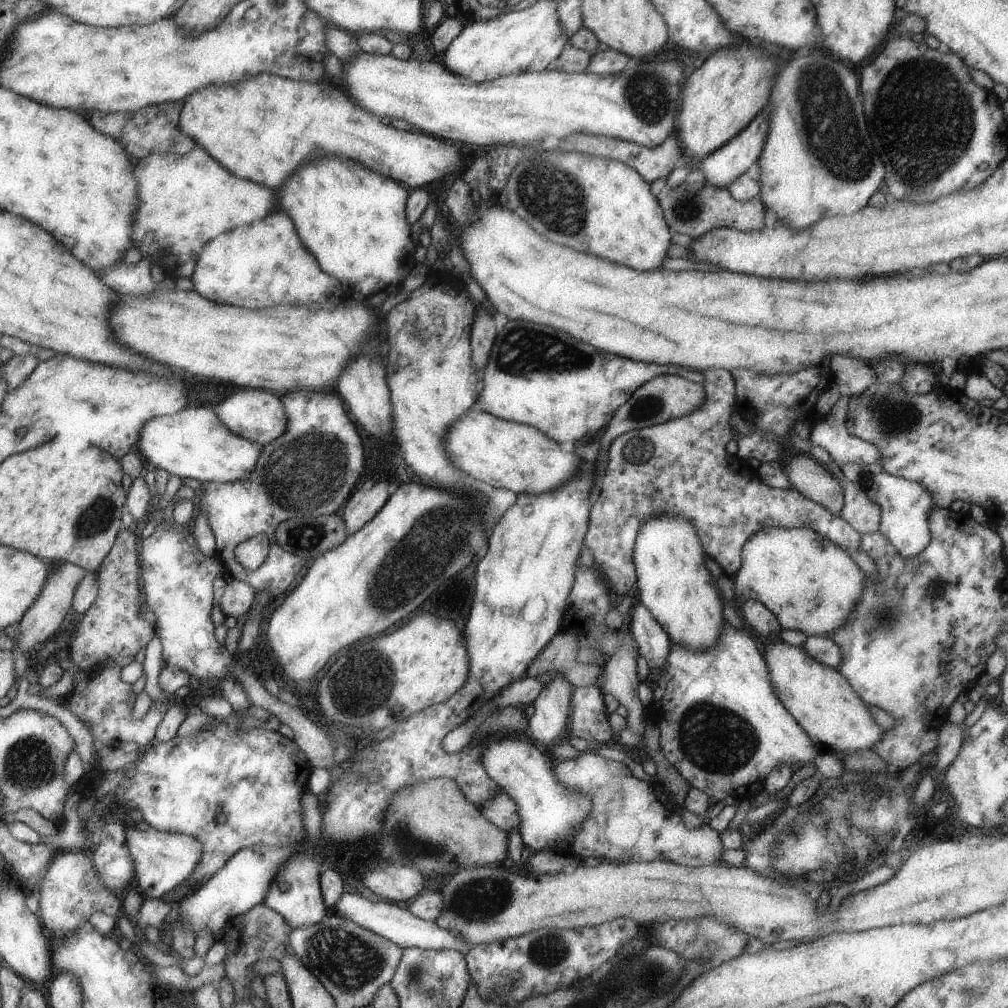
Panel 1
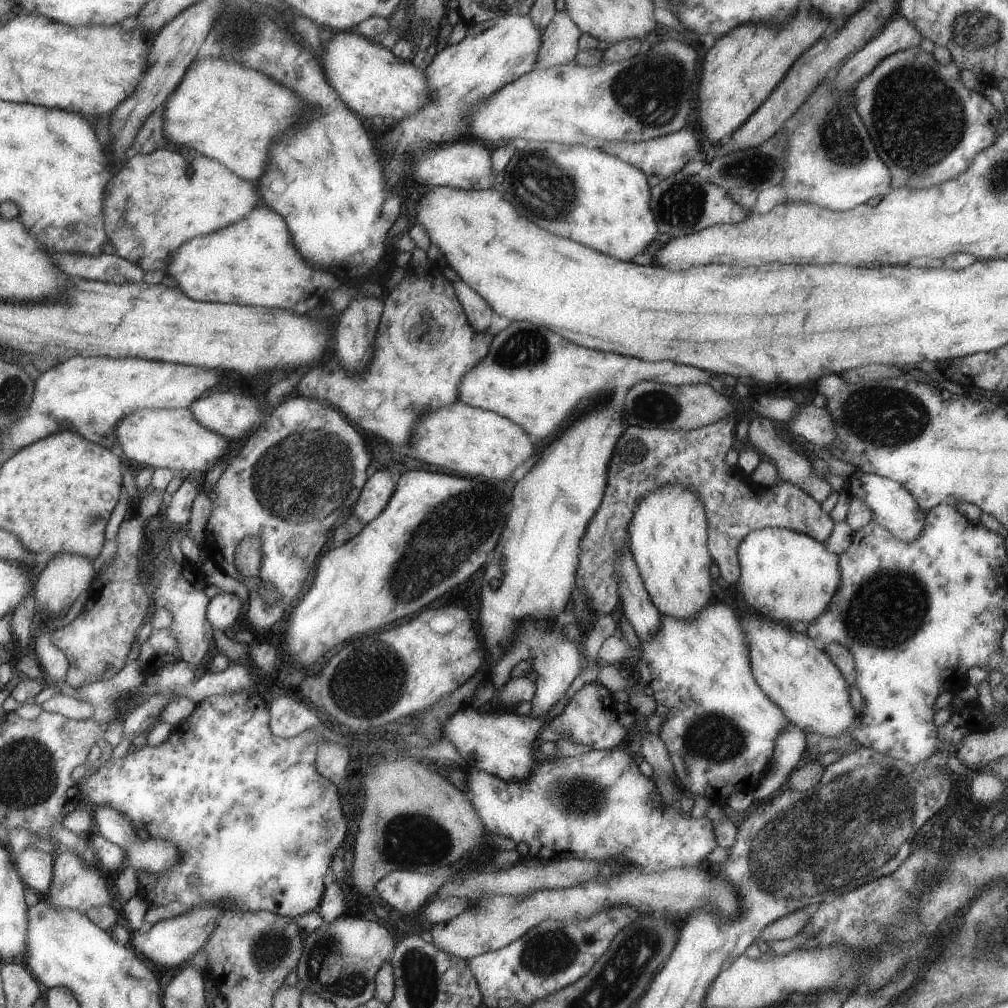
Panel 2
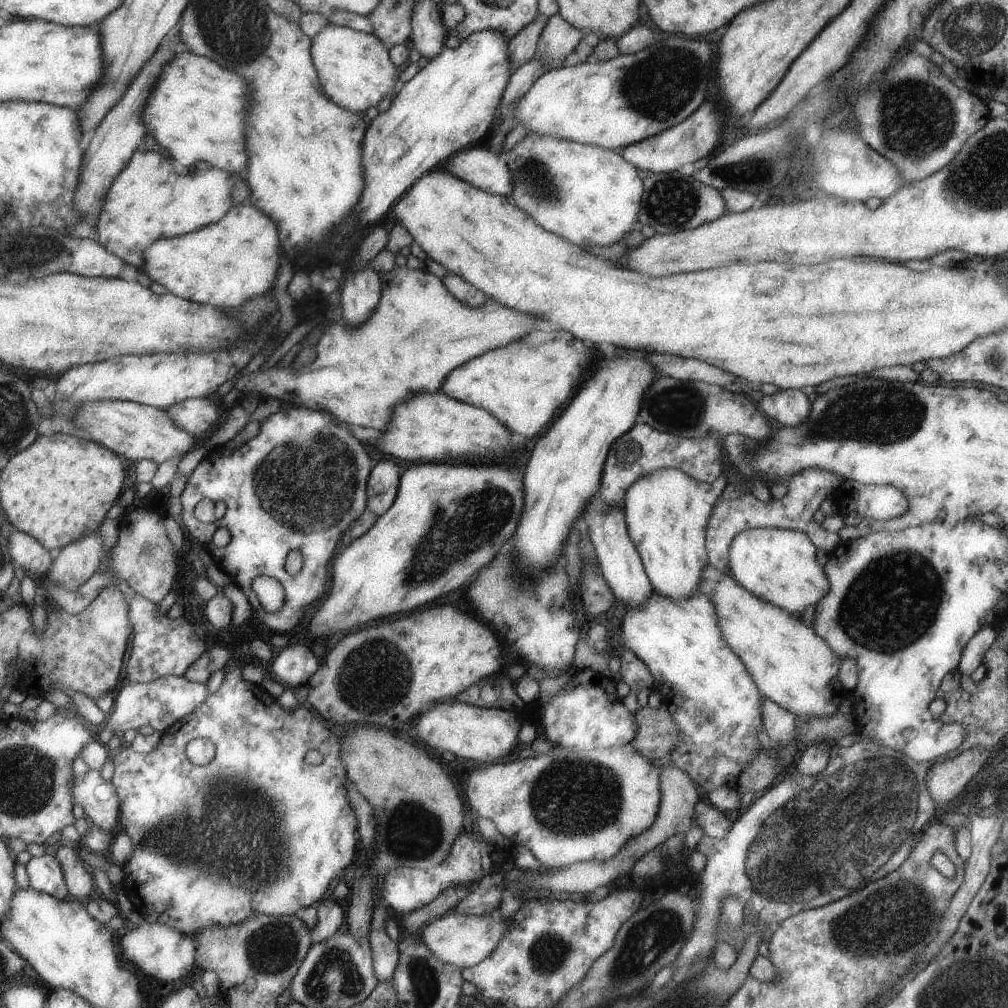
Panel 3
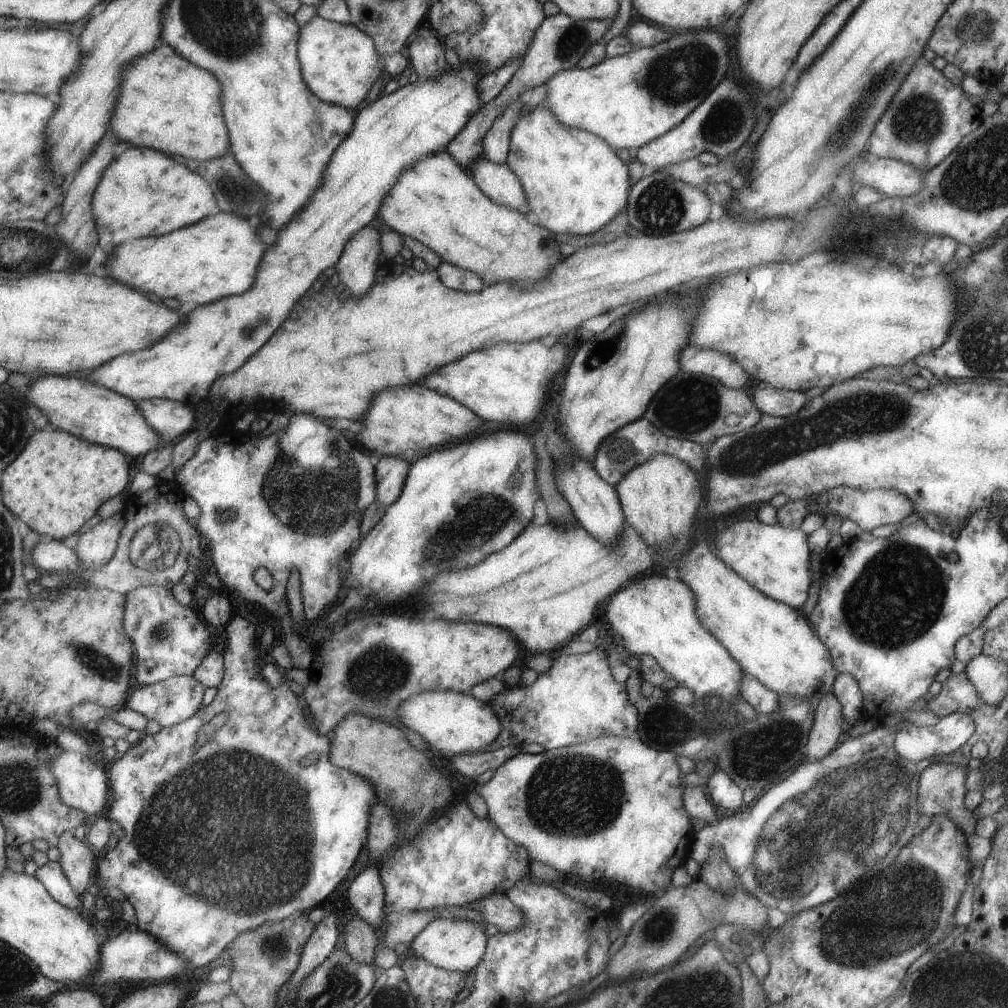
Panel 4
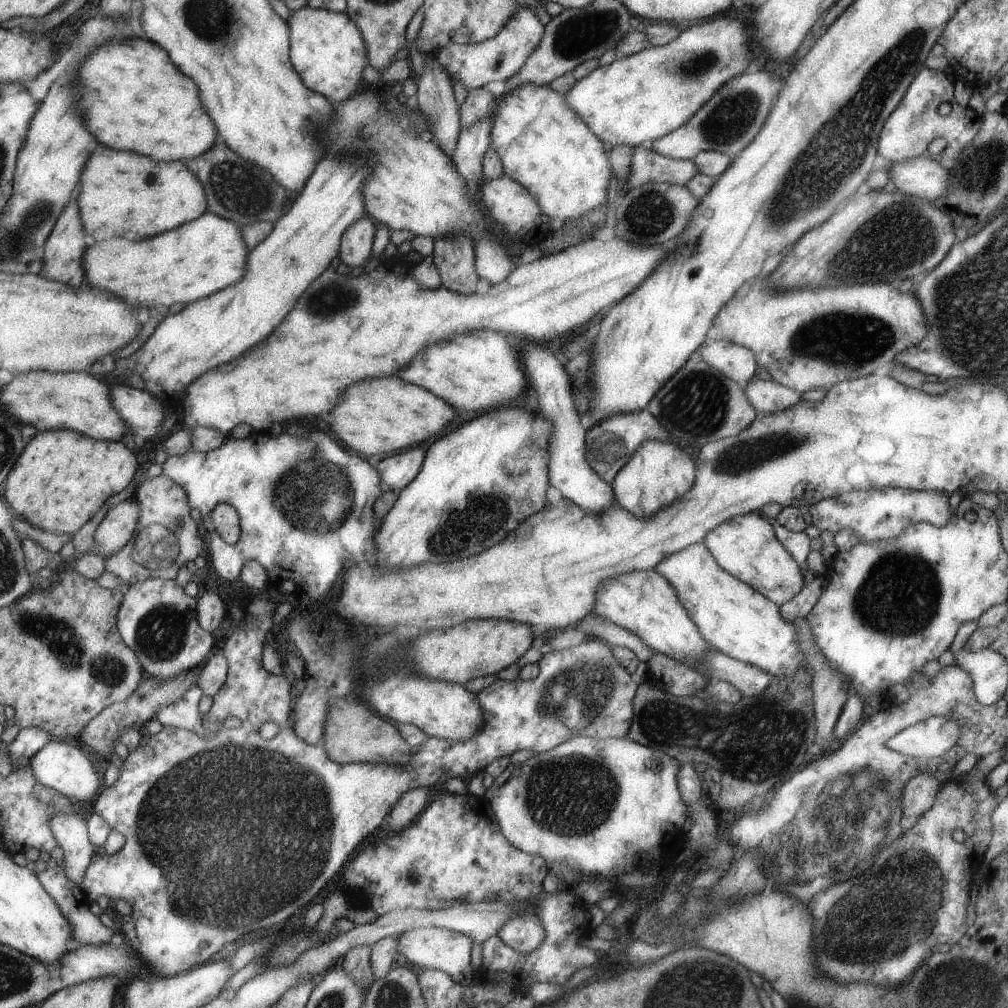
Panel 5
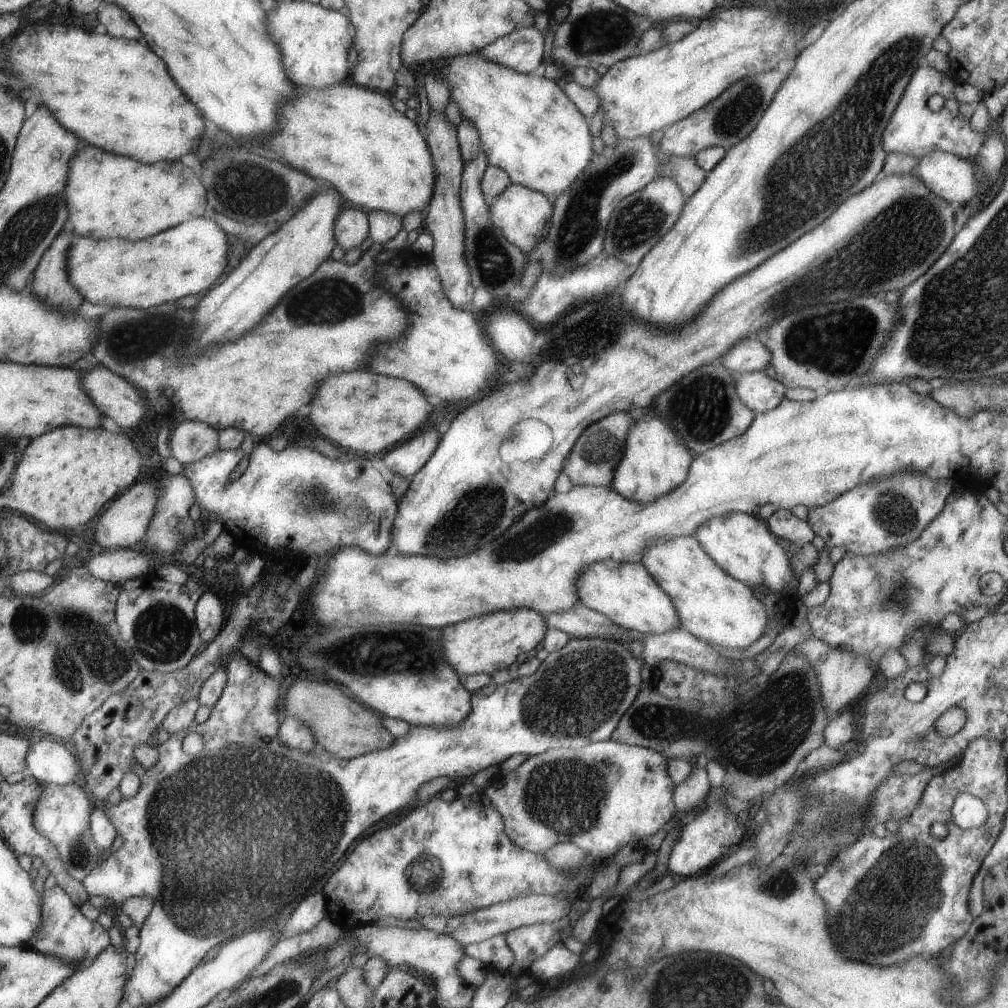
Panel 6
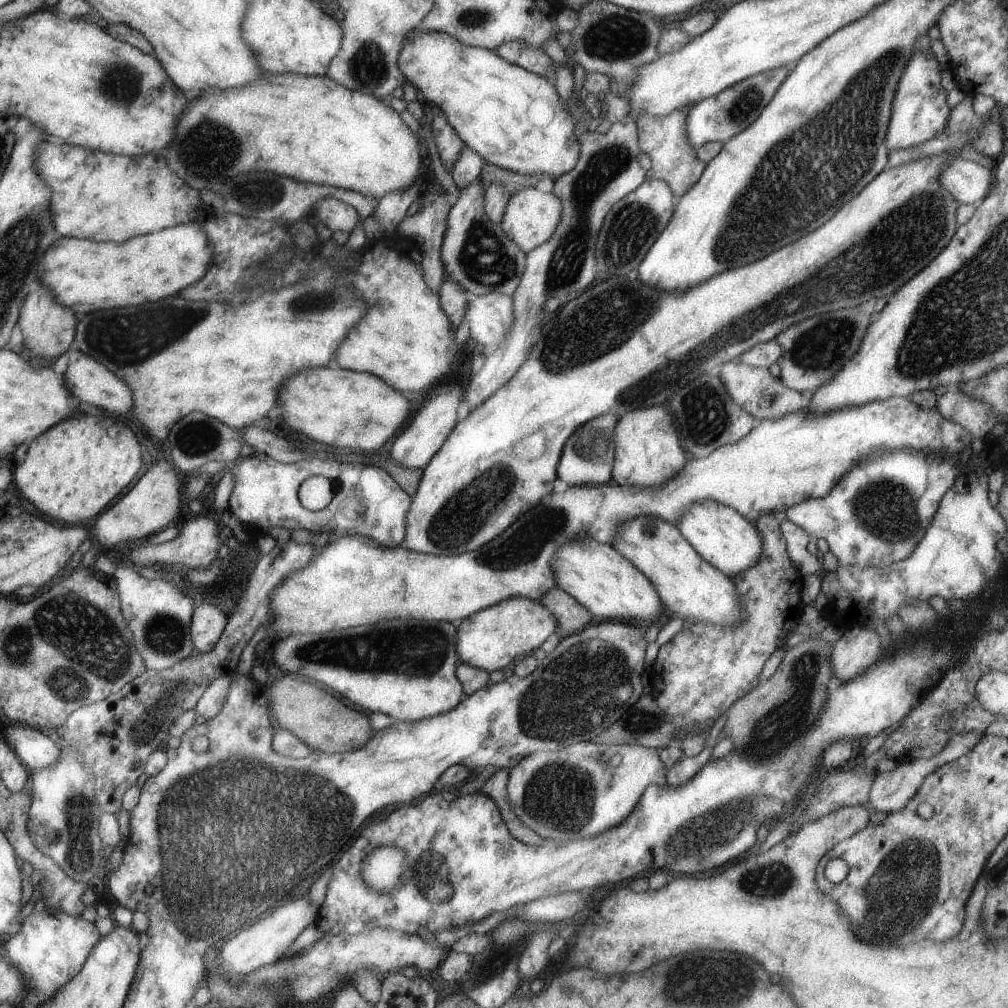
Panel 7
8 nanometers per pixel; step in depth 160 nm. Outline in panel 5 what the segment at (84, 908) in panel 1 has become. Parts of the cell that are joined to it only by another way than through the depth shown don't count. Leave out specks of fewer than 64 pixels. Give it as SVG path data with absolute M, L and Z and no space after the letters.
M61 811L50 814L48 825L57 844L63 849L64 875L78 885L93 856L86 821L75 811Z

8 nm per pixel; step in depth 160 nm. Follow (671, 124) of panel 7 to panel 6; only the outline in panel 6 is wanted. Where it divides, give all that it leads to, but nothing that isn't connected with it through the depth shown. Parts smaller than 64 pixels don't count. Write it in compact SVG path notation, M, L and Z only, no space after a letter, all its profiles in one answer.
M653 132L647 135L651 146L653 146L653 154L659 158L659 170L657 174L661 177L668 177L675 180L675 184L679 186L683 197L689 199L699 186L702 186L706 173L697 166L694 158L689 156L669 156L667 152L661 152L659 146L659 138L661 132Z

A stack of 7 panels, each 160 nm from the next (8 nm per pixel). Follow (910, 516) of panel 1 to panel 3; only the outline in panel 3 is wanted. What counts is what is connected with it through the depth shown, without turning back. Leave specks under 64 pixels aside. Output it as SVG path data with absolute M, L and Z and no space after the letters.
M842 480L833 502L841 514L856 512L865 520L889 520L905 514L908 500L891 485L864 485Z

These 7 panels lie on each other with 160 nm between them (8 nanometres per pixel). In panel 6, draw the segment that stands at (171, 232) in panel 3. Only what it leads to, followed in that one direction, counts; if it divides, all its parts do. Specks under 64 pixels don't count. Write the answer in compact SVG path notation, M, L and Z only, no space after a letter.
M80 145L76 154L67 162L67 184L63 188L63 198L69 210L67 220L73 226L73 234L77 236L93 236L93 238L119 238L134 242L139 238L153 236L187 218L203 216L206 205L206 191L193 170L183 166L181 162L155 162L141 164L127 156L112 154L90 145Z

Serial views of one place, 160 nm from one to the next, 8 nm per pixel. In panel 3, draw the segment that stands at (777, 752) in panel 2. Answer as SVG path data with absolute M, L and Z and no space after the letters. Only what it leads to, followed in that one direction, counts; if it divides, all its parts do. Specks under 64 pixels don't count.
M763 696L761 698L760 713L762 726L768 737L780 745L795 738L795 716L770 698Z

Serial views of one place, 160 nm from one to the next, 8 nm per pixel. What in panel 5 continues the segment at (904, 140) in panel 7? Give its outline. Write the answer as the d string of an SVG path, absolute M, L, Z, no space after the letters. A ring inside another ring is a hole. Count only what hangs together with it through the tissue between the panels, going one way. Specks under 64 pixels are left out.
M923 67L907 87L903 98L898 102L895 110L886 118L877 139L877 152L886 161L901 162L919 155L929 156L927 144L933 138L943 138L946 144L936 156L943 162L950 162L961 149L972 142L972 138L979 132L981 115L967 107L961 107L953 97L954 82L947 78L947 73L937 72ZM947 102L951 107L949 114L941 116L937 106Z

